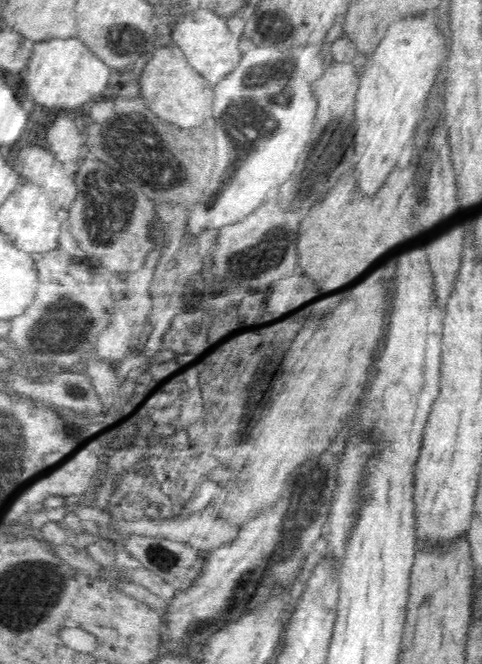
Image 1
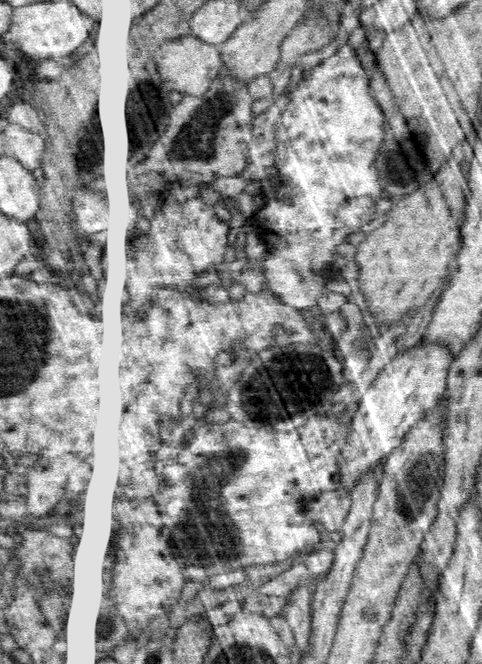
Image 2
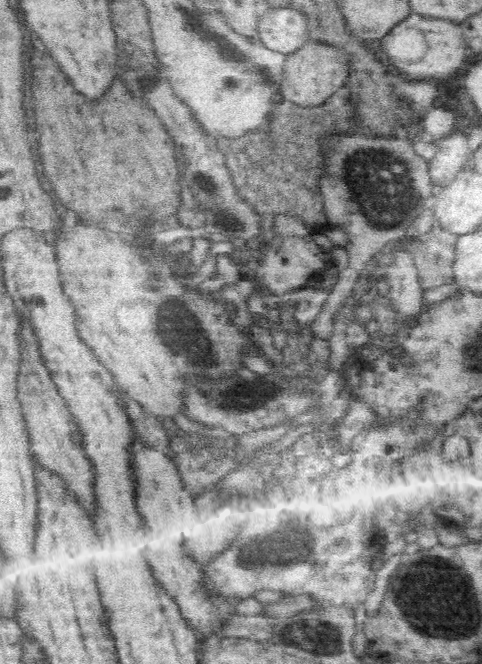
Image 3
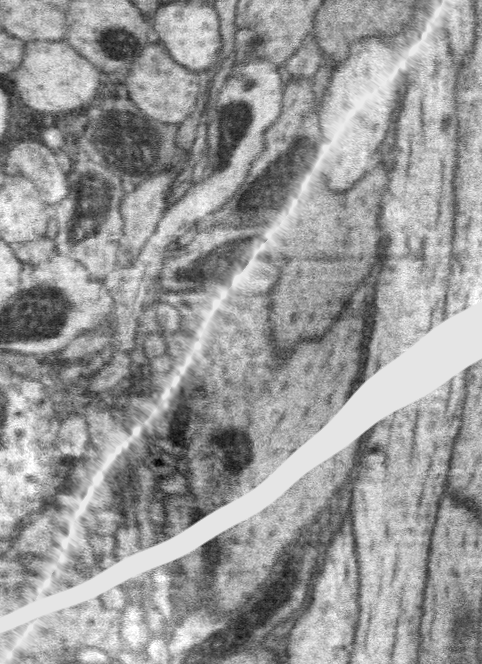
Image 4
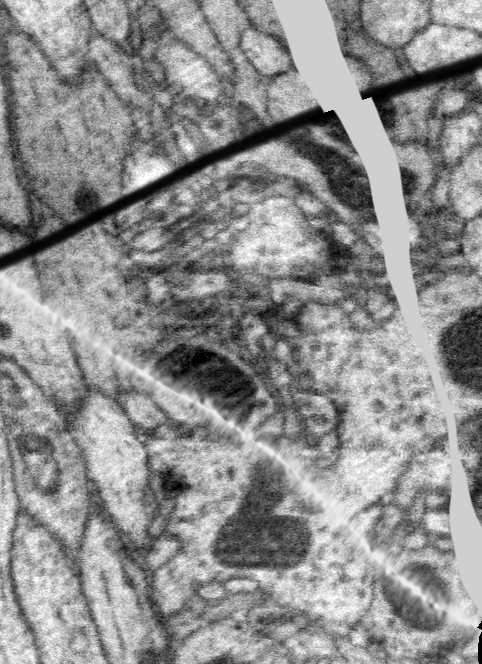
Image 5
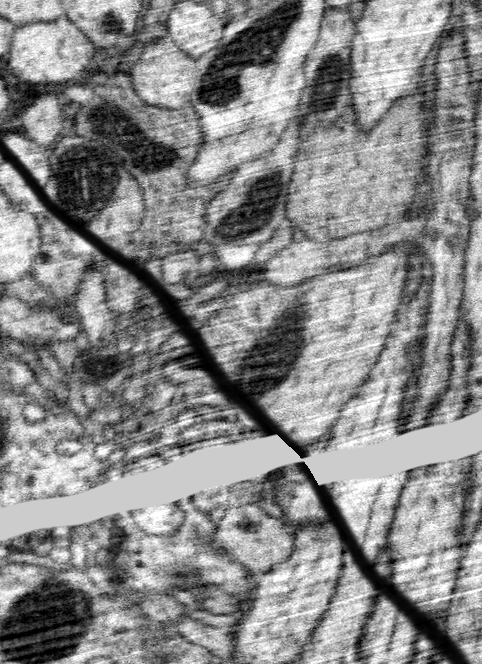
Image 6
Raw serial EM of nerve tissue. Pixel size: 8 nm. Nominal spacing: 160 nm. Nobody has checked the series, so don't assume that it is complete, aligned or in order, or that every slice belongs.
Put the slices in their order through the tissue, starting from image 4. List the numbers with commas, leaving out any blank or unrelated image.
4, 1, 6, 3, 5, 2

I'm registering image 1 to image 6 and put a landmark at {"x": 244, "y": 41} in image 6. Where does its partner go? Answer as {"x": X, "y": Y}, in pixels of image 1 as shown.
{"x": 262, "y": 61}

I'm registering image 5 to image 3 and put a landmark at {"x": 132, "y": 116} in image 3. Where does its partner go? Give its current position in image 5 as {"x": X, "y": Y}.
{"x": 119, "y": 138}

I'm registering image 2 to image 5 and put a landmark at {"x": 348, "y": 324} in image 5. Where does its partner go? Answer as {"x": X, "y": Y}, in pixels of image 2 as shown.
{"x": 138, "y": 329}

